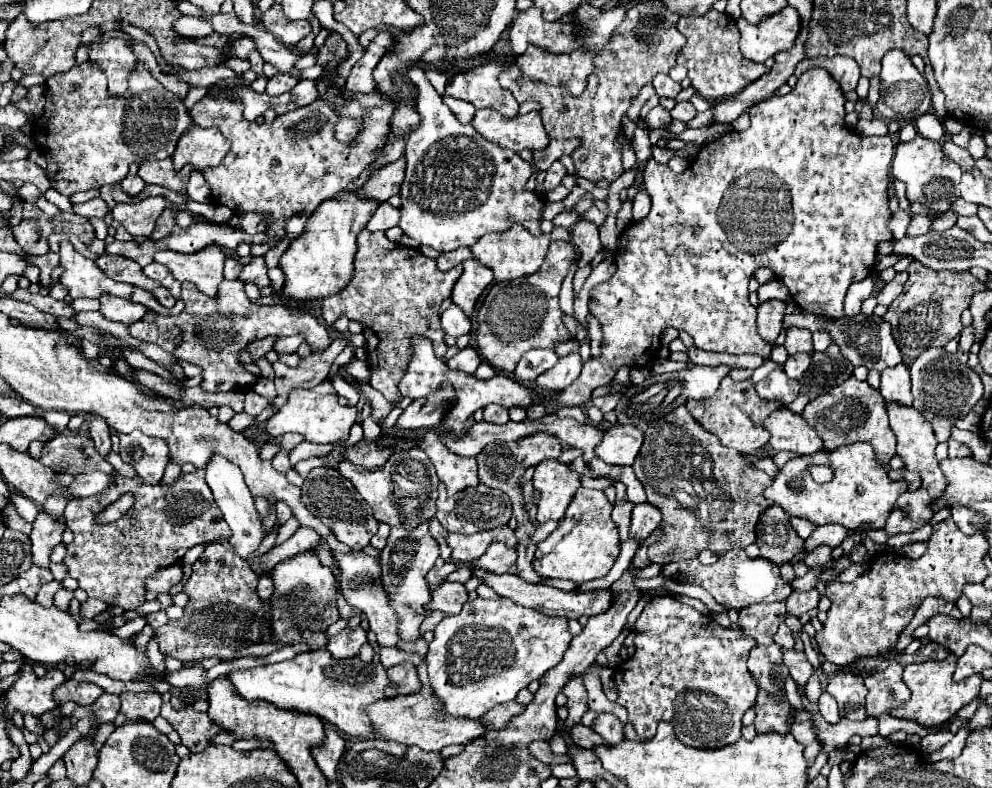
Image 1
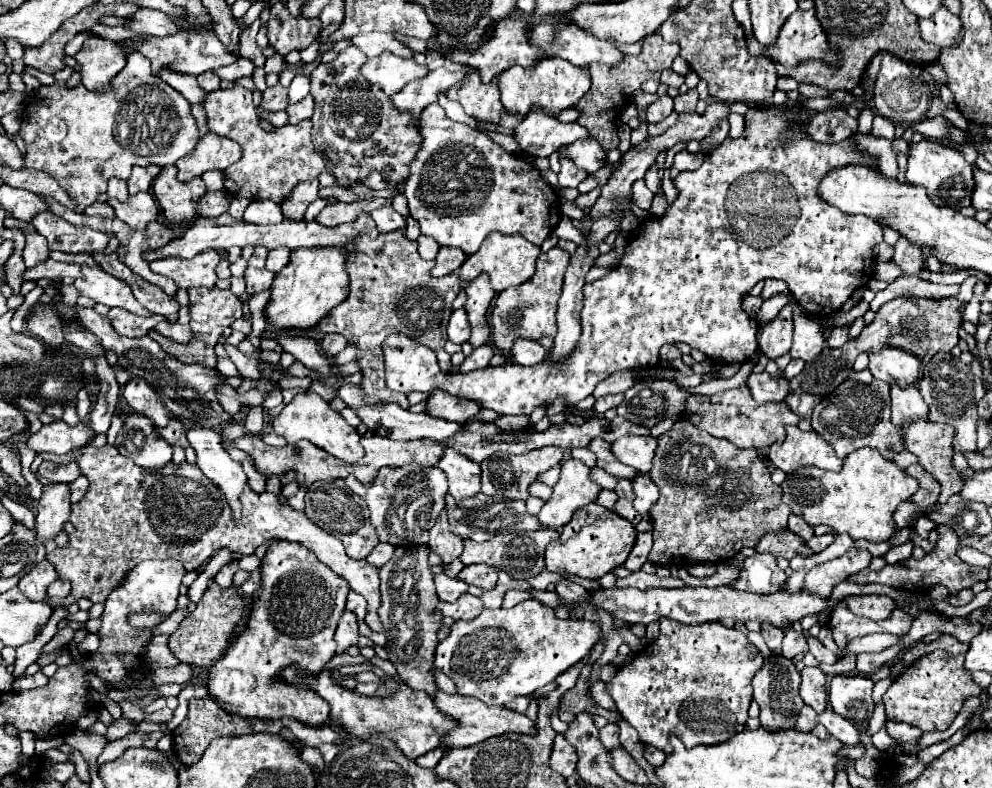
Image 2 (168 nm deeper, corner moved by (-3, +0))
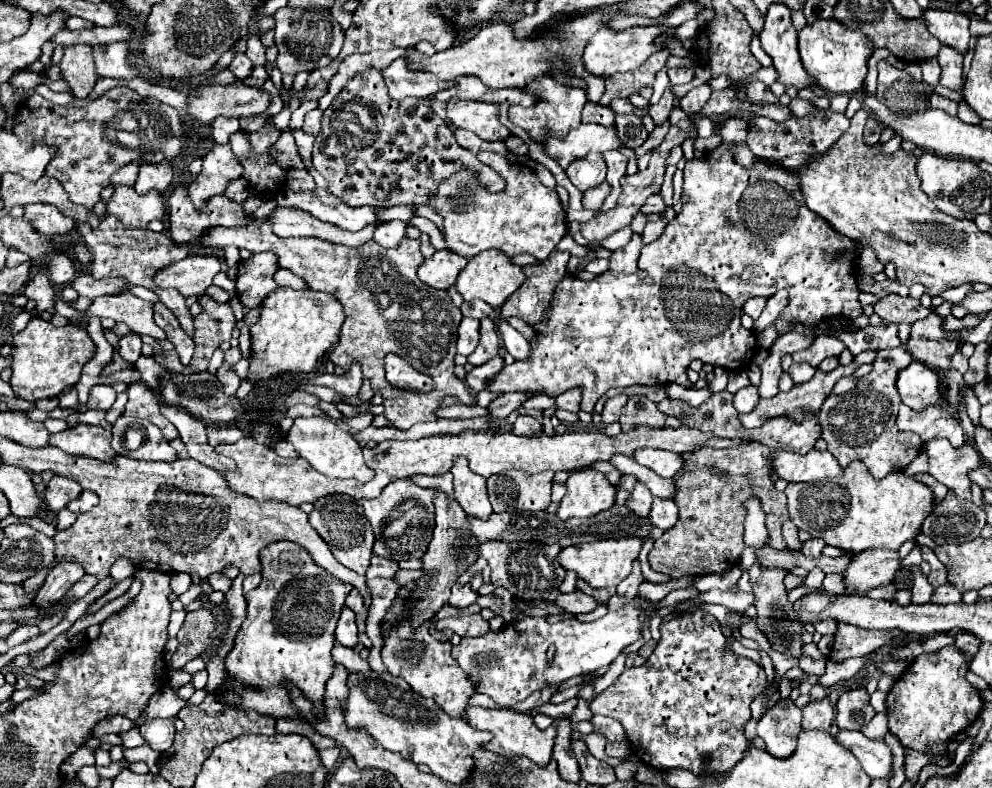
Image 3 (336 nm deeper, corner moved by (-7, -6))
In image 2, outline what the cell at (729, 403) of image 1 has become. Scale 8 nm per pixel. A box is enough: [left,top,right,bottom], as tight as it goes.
[685,384,799,448]

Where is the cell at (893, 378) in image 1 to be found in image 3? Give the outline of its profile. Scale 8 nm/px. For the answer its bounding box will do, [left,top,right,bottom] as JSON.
[897,404,965,448]

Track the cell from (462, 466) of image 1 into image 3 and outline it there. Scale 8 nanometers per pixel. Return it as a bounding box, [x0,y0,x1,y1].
[453,458,493,520]

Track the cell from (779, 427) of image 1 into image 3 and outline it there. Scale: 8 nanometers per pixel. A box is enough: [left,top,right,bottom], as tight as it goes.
[773,450,843,482]

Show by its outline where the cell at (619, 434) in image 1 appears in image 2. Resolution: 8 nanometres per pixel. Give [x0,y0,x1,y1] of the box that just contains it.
[611,436,657,472]

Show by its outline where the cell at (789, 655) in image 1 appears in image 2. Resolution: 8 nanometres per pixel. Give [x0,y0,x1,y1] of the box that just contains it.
[799,668,827,712]

